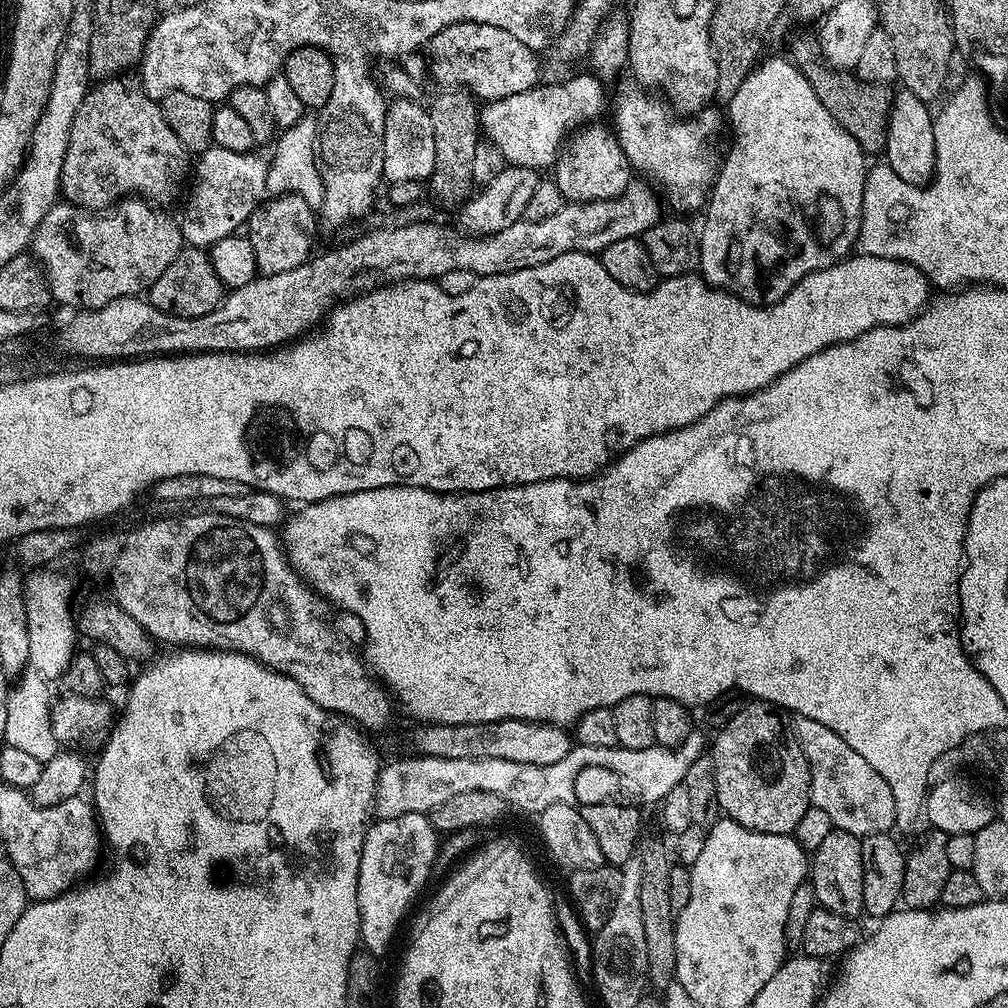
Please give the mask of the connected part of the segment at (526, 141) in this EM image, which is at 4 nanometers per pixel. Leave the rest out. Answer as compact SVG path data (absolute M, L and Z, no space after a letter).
M587 75L572 76L557 84L541 83L522 94L510 94L501 100L487 101L480 110L483 135L494 142L498 150L502 150L509 165L537 170L551 169L559 160L570 133L587 125L595 117L592 115L604 96L604 88L600 85L603 83L595 75Z

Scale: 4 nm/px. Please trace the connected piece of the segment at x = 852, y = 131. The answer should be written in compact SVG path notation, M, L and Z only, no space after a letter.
M808 36L798 37L792 44L790 56L801 74L810 82L810 86L814 86L818 102L822 102L822 106L830 110L830 114L858 142L858 146L862 146L864 153L883 153L888 133L888 115L892 109L893 89L888 84L866 82L852 70L829 68L820 54L819 43L813 37L812 40Z

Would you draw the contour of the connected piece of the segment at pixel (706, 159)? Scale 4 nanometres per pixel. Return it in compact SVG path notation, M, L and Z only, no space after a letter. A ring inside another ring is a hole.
M635 82L624 84L617 90L616 109L612 112L613 122L611 121L616 138L629 164L637 173L645 172L649 176L647 179L658 189L663 203L673 208L671 210L673 213L688 214L684 212L696 211L699 213L707 205L712 185L716 183L716 174L720 171L722 163L721 157L719 155L716 157L716 139L720 136L720 116L722 120L721 109L719 112L716 106L709 106L685 118L674 111L667 99L657 96Z

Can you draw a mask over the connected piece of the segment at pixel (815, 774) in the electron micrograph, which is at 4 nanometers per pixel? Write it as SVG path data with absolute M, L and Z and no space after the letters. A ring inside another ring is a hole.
M793 715L790 727L810 770L811 807L830 814L833 829L842 832L861 838L879 832L891 833L896 823L896 811L894 794L886 778L882 778L882 774L878 774L878 770L874 770L874 766L870 766L870 762L866 762L862 754L850 750L850 746L846 746L846 742L842 742L842 738L834 734L834 730L826 730L822 722Z

